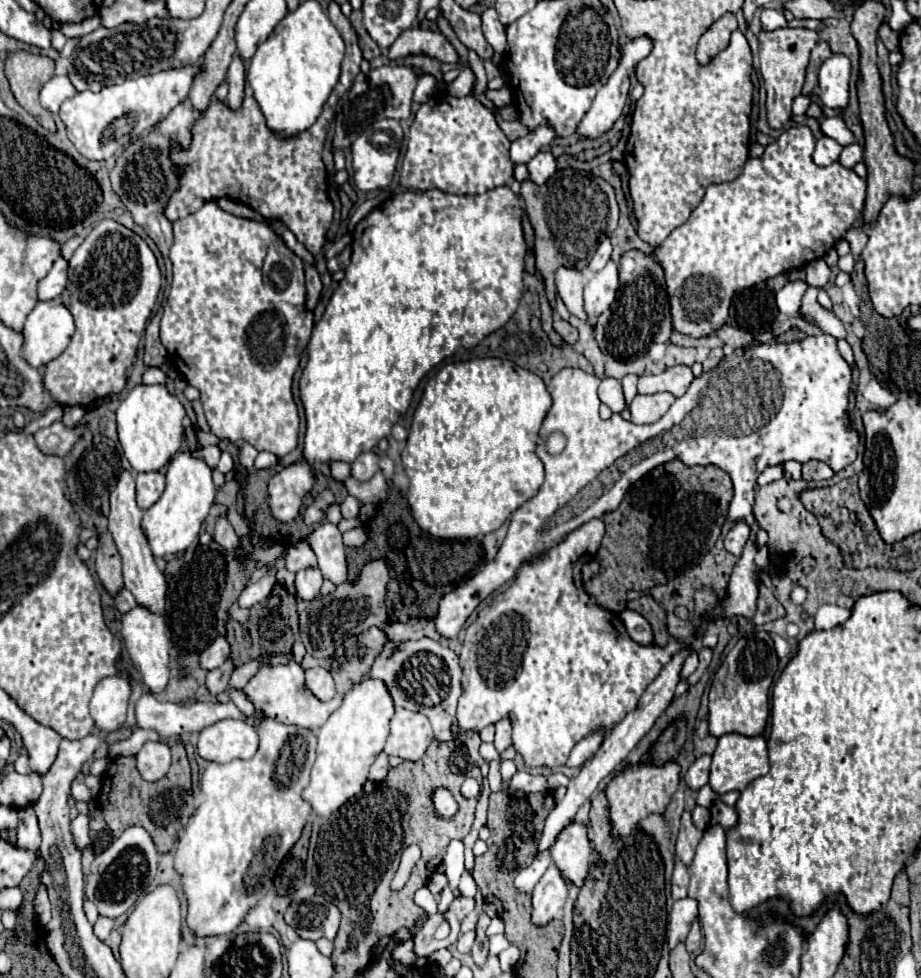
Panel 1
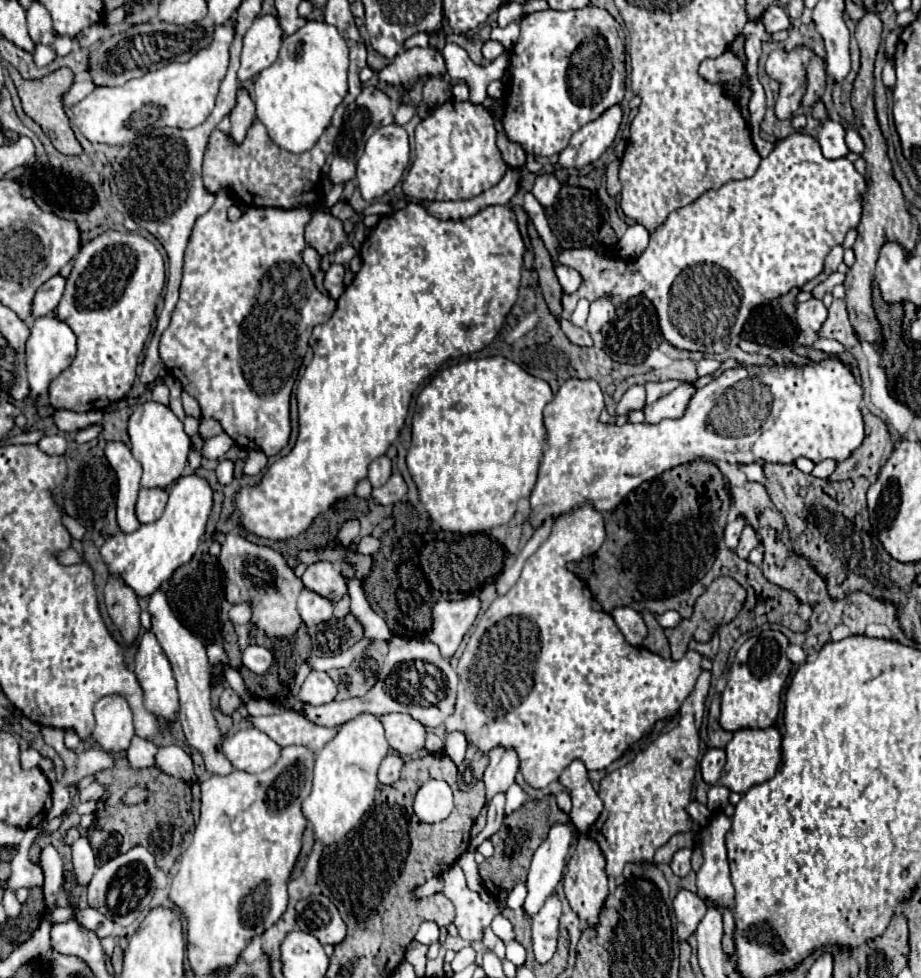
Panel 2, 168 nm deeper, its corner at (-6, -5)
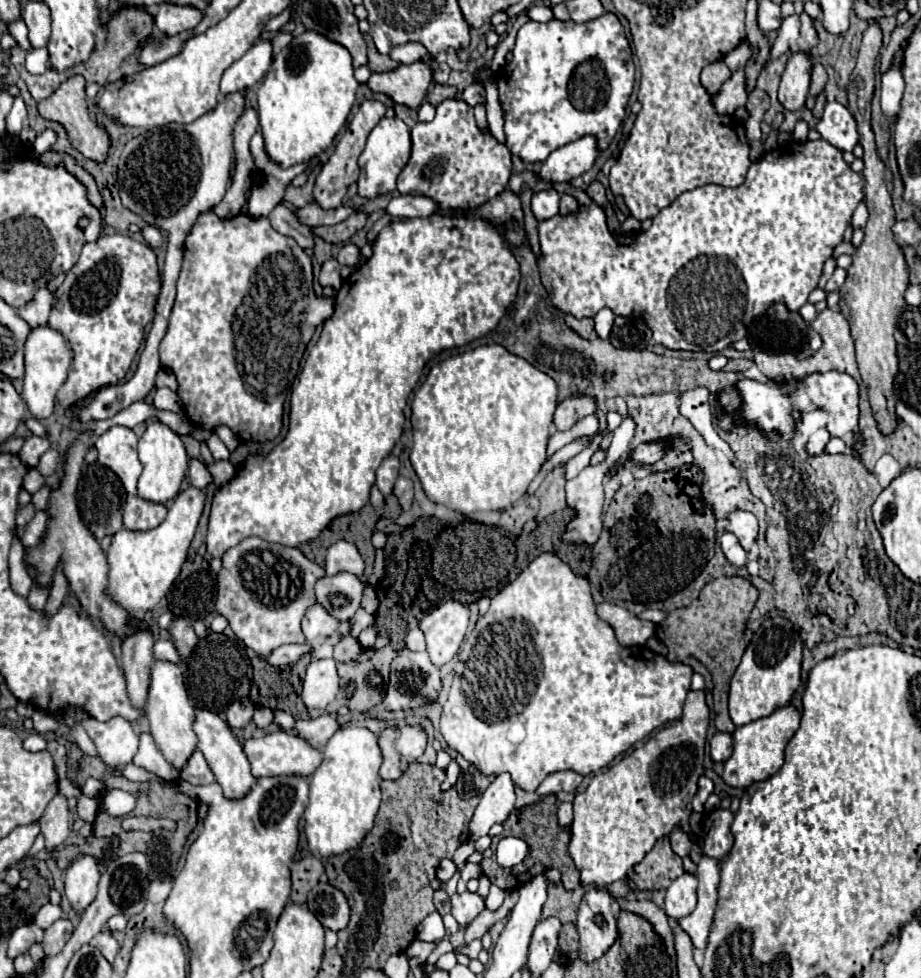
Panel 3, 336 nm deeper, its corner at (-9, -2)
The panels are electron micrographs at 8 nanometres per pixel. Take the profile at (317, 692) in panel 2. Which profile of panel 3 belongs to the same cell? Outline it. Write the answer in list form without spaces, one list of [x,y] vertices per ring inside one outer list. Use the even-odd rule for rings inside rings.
[[[312,660],[306,670],[302,690],[302,700],[306,708],[324,710],[336,698],[338,690],[340,684],[334,660]]]

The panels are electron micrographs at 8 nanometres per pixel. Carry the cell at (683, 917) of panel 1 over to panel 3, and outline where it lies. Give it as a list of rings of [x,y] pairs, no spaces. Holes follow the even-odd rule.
[[[682,874],[680,878],[676,878],[668,888],[666,888],[666,914],[670,918],[684,918],[688,914],[694,912],[696,908],[696,888],[698,888],[698,880],[692,874]]]

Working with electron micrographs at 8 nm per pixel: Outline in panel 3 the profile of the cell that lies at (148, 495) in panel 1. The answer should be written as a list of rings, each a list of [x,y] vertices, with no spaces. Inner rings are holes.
[[[134,496],[124,506],[124,526],[128,530],[150,530],[166,518],[166,512],[164,504],[144,502],[144,498]]]

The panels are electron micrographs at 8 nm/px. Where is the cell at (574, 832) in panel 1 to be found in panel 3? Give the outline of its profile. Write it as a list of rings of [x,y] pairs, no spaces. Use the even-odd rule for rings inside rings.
[[[588,888],[578,906],[576,926],[580,934],[580,958],[586,962],[600,958],[618,936],[614,898],[602,888]]]

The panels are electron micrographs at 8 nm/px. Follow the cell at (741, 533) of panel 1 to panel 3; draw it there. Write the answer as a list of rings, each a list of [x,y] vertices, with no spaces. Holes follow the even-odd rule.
[[[736,510],[736,512],[730,514],[730,524],[726,526],[726,530],[736,534],[738,540],[740,540],[740,546],[746,552],[750,552],[752,544],[756,544],[756,536],[758,536],[758,520],[750,512]]]

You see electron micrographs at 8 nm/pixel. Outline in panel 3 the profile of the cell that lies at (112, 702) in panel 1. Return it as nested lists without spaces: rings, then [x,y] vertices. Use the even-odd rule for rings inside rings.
[[[114,716],[108,722],[92,722],[92,718],[80,722],[98,748],[100,760],[106,766],[120,766],[132,762],[138,750],[138,734],[126,718]]]

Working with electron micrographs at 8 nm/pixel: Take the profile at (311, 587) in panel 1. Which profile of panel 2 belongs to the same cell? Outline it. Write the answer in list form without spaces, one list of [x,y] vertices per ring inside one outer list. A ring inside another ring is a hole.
[[[303,589],[299,597],[299,613],[301,621],[311,627],[329,621],[333,617],[333,605],[329,605],[325,597],[317,597],[317,593],[309,593],[309,589]]]

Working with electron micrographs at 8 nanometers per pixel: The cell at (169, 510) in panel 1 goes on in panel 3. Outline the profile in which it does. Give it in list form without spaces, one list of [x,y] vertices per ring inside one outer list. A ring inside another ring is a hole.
[[[188,486],[172,500],[168,516],[160,526],[144,532],[122,528],[112,536],[112,544],[106,550],[110,566],[108,592],[124,610],[142,616],[152,610],[162,596],[166,596],[172,582],[178,578],[182,564],[186,562],[204,504],[206,494],[194,486]]]

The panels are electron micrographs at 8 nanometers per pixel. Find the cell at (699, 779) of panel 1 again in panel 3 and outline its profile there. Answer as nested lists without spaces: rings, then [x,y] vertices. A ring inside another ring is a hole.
[[[718,732],[710,740],[710,756],[714,762],[726,762],[732,756],[732,736],[726,732]]]

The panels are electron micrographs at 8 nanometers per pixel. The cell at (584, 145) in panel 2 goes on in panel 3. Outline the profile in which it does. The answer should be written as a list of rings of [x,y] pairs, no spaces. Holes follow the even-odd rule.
[[[588,134],[554,150],[538,174],[546,182],[570,182],[572,178],[578,178],[590,170],[598,156],[600,148],[596,146],[596,138]]]

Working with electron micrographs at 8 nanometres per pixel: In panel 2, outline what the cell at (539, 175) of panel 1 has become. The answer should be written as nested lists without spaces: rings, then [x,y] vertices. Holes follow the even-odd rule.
[[[539,175],[531,193],[543,207],[551,207],[555,203],[559,189],[561,189],[561,183],[553,175]]]

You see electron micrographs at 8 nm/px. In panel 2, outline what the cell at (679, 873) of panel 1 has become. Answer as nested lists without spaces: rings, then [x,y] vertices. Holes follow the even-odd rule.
[[[679,849],[675,855],[673,855],[673,859],[671,859],[671,869],[673,869],[673,873],[675,875],[679,875],[679,877],[685,877],[689,871],[691,871],[691,853],[693,853],[693,849]]]

